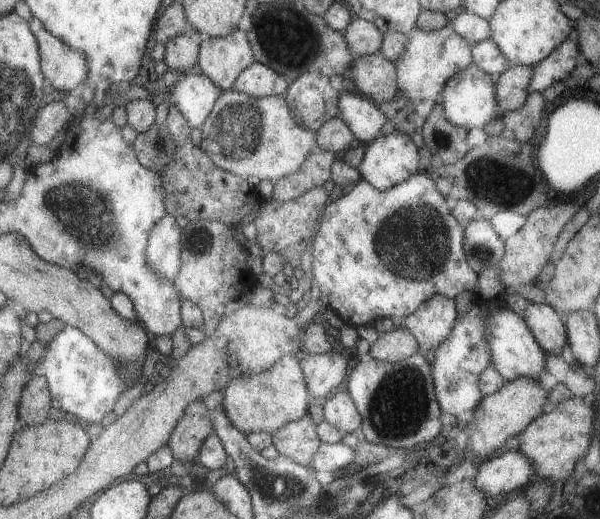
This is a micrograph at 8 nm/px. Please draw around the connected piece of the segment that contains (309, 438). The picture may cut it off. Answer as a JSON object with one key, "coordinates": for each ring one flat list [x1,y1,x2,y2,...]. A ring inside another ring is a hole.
{"coordinates":[[309,413,286,423,272,435,272,444,279,454,307,467,321,442]]}

